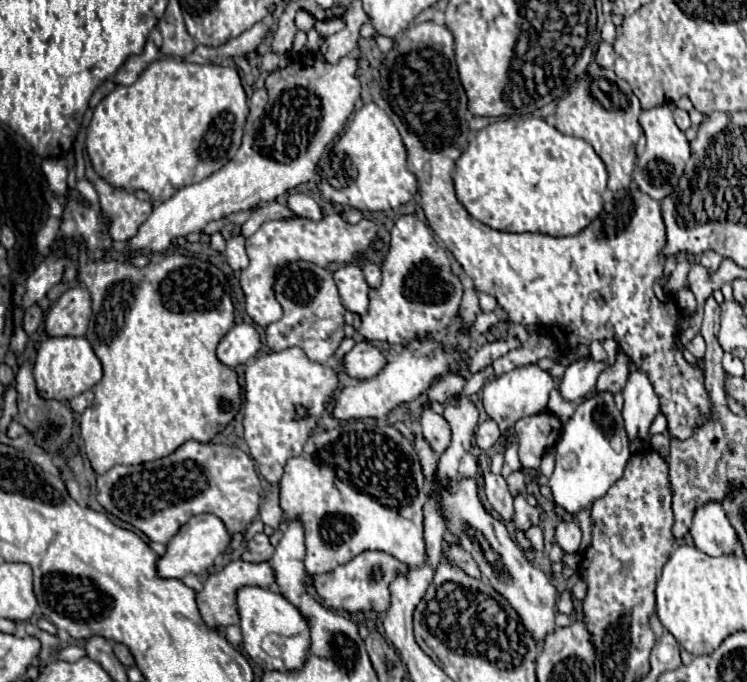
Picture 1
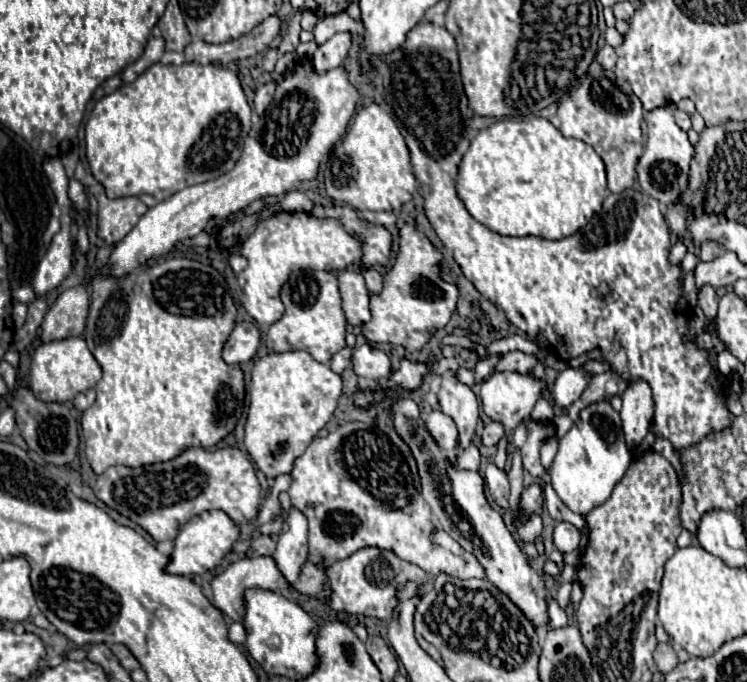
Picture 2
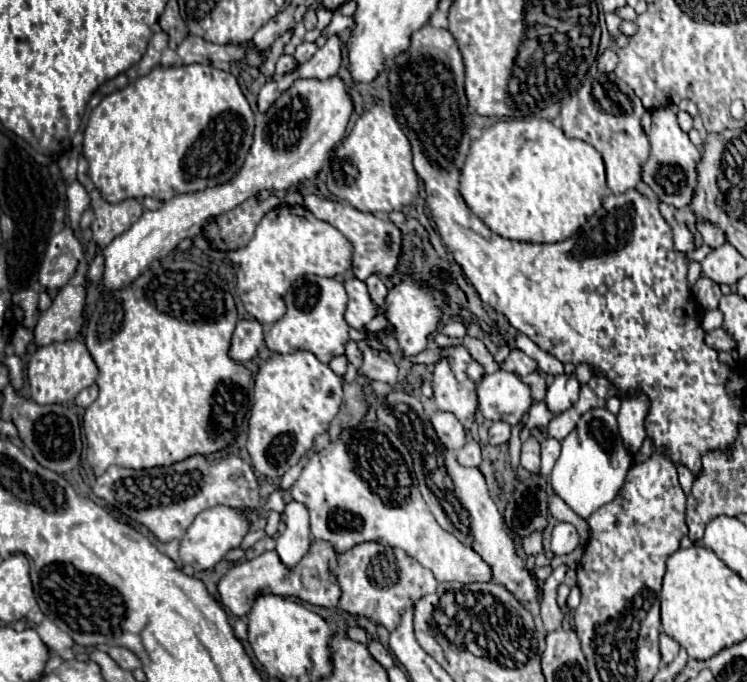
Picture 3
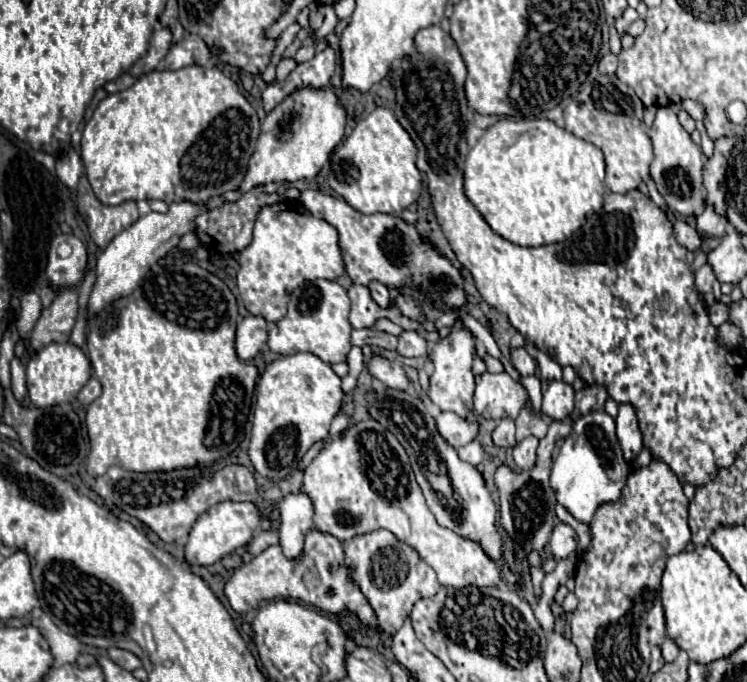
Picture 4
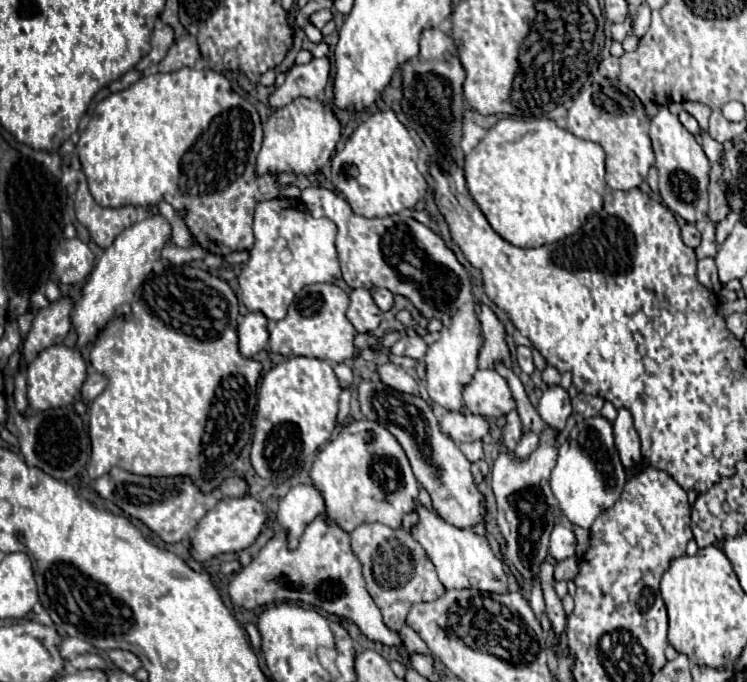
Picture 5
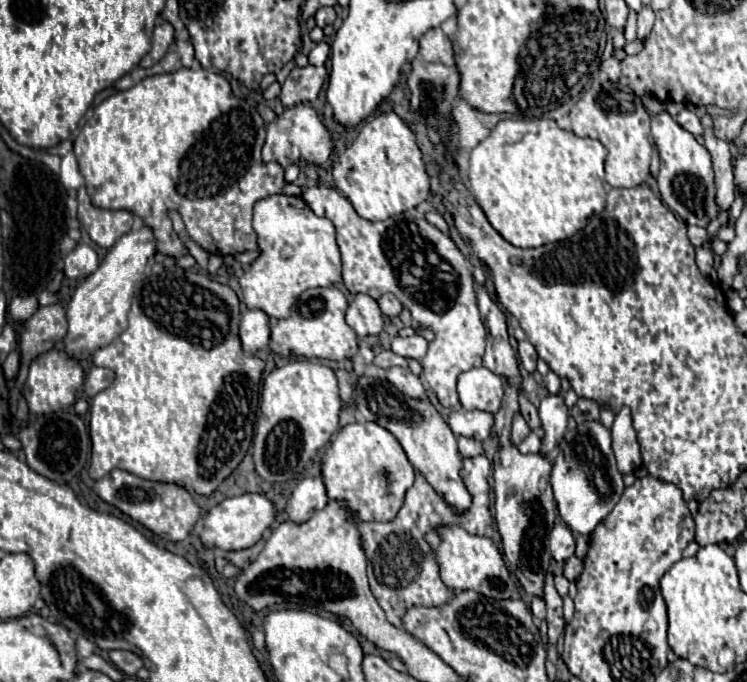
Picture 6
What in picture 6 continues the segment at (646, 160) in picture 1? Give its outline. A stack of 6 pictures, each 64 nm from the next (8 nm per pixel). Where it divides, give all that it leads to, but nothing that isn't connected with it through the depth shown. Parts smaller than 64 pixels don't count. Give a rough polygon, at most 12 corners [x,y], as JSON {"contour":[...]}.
{"contour":[[652,116],[662,202],[686,224],[718,216],[708,150]]}

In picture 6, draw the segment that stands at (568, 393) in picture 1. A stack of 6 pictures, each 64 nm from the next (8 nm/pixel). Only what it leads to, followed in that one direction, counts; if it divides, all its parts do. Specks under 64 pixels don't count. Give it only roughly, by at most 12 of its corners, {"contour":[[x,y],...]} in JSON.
{"contour":[[562,394],[540,402],[544,428],[542,452],[552,452],[564,438],[568,406]]}

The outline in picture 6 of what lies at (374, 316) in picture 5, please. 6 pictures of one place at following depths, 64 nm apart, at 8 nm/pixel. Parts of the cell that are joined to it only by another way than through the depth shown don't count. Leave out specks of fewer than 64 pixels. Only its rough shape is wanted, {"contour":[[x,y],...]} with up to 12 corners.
{"contour":[[356,294],[346,322],[362,338],[380,334],[384,316],[372,296]]}

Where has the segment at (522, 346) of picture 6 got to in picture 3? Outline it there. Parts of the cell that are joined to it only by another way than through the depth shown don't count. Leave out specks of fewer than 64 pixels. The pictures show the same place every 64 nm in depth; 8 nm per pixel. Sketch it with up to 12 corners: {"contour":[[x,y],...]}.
{"contour":[[512,350],[500,364],[502,370],[518,376],[538,368],[524,352]]}

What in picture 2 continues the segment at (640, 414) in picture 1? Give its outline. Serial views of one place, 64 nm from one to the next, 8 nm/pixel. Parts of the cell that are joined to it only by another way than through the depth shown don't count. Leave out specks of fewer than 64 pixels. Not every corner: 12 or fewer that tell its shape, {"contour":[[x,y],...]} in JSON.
{"contour":[[630,380],[622,394],[622,428],[638,446],[654,418],[652,388]]}

